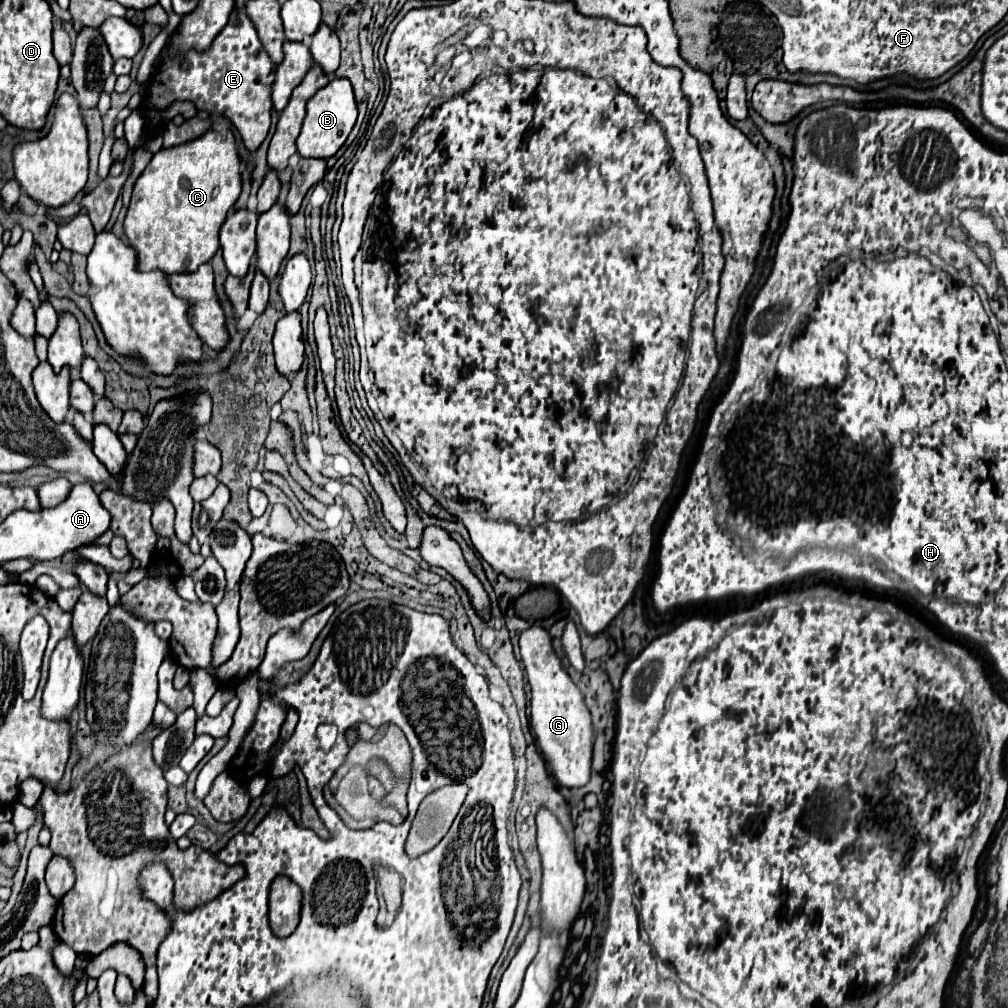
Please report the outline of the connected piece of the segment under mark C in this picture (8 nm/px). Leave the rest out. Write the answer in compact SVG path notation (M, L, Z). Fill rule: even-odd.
M214 130L204 136L174 148L162 148L156 152L136 180L132 190L132 202L124 220L124 232L132 248L138 252L138 268L140 272L162 270L166 274L176 272L196 272L200 264L208 262L218 252L218 230L224 224L228 210L240 196L242 180L240 180L240 158L234 146L234 134L218 134Z

